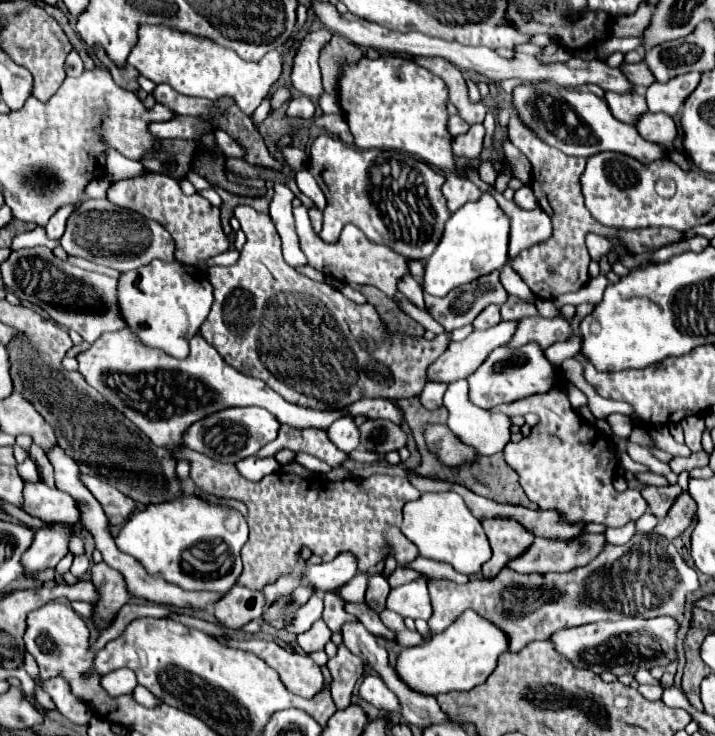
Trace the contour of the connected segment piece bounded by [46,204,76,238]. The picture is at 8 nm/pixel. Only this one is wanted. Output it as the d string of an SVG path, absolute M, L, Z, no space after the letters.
M66 204L66 206L58 208L58 212L48 220L48 224L46 224L46 234L48 234L48 238L60 238L60 236L64 234L66 220L68 220L70 214L74 212L74 206L76 206L76 204Z

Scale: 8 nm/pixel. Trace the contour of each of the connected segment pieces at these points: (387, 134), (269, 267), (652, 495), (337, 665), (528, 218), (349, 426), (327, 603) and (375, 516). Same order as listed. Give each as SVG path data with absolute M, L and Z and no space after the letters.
M380 54L376 60L362 56L356 64L340 64L338 102L356 148L404 150L420 156L426 164L436 166L446 180L442 192L452 212L458 210L458 204L466 204L482 196L480 188L470 182L460 168L456 168L456 156L450 148L452 134L448 132L448 86L424 66L394 54Z
M236 206L233 215L242 224L248 240L234 266L208 268L208 278L214 288L214 304L200 328L202 338L206 338L232 368L246 376L264 380L274 392L292 404L314 410L338 410L342 408L342 400L360 400L362 396L412 398L422 392L428 366L448 348L446 334L436 336L434 340L388 334L372 304L356 304L336 288L314 282L290 268L282 258L280 236L270 216L260 214L252 206Z
M678 484L674 486L644 486L642 496L650 506L650 512L658 518L664 518L674 504L674 500L682 494L682 488Z
M340 646L338 654L328 660L328 670L332 674L332 686L330 686L332 698L336 706L342 710L350 704L354 684L364 674L364 664L346 646Z
M494 192L494 198L502 206L502 210L510 216L510 258L514 258L518 252L540 244L552 236L552 220L548 214L540 210L522 210L512 200L506 200L502 194Z
M342 416L328 428L330 440L344 452L352 452L360 444L360 428L356 426L354 416Z
M328 590L324 594L324 614L322 614L322 618L326 620L326 624L330 624L332 632L342 632L342 626L346 622L358 621L355 616L344 610L344 606L346 606L346 602L340 596L338 590Z
M180 448L180 452L170 450L176 460L190 462L190 478L200 490L210 492L216 498L234 498L248 506L248 526L250 540L242 548L244 570L238 578L240 584L248 588L262 590L268 582L292 572L296 564L296 554L302 546L308 546L312 554L320 556L324 562L334 560L340 552L354 552L362 564L360 572L374 568L382 558L392 552L398 564L410 562L418 556L418 550L410 540L402 538L398 532L402 522L402 508L410 500L418 500L420 492L404 476L370 476L370 478L350 478L330 482L326 478L304 480L296 474L274 472L258 482L244 478L234 464L222 464L200 452Z

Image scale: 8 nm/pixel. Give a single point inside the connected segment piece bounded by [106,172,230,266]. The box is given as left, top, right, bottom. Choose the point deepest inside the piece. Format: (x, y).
(194, 224)

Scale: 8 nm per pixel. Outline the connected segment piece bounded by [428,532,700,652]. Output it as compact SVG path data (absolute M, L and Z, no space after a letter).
M656 532L634 534L628 544L608 544L606 550L588 566L574 568L566 574L520 574L504 568L492 580L470 580L468 584L428 578L434 610L428 624L438 634L446 630L448 624L454 622L464 610L474 608L488 620L494 620L494 624L500 628L506 628L506 632L510 632L510 650L518 652L528 642L548 640L554 632L570 626L582 626L600 620L622 620L626 616L640 614L642 618L682 616L686 596L698 588L698 574L686 566L672 542L658 536Z

